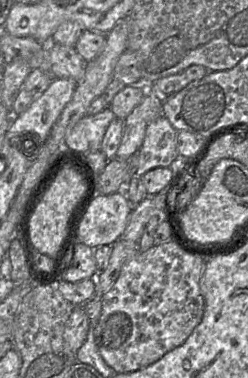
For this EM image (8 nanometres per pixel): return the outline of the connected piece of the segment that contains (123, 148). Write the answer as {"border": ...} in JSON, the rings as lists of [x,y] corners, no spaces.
{"border":[[[147,92],[142,102],[123,120],[124,131],[116,153],[117,158],[129,159],[140,149],[147,126],[163,116],[163,102]]]}

